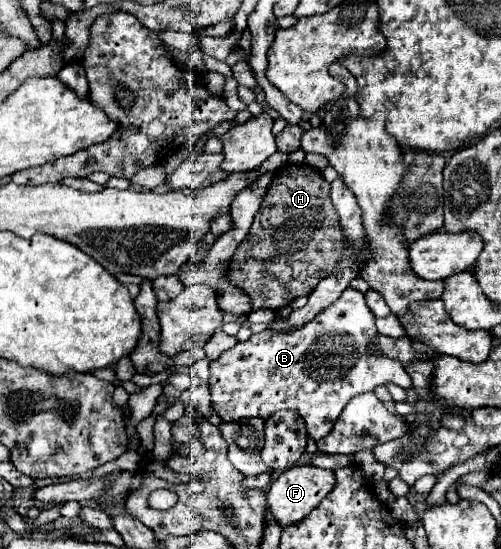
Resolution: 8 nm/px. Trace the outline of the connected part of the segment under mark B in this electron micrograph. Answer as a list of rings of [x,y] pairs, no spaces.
[[[346,288],[332,308],[324,310],[300,332],[276,336],[276,332],[266,328],[210,362],[212,408],[222,422],[258,416],[266,420],[274,412],[290,408],[302,416],[308,434],[320,440],[334,428],[340,412],[354,396],[372,392],[382,384],[412,388],[408,372],[396,360],[380,360],[380,356],[366,354],[372,336],[378,336],[378,330],[372,312],[364,304],[364,294]]]

